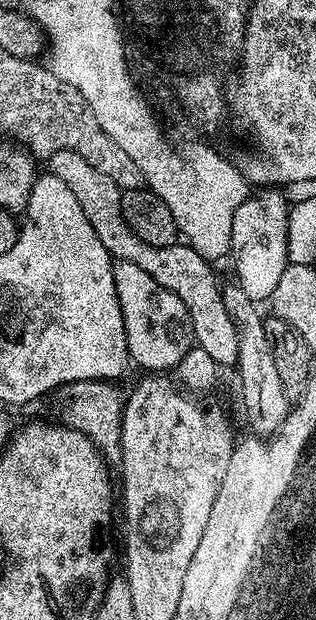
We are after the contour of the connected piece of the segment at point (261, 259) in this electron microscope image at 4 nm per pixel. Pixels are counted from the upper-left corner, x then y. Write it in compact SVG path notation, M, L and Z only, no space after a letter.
M260 190L249 195L238 214L234 214L232 246L236 256L236 272L240 275L238 285L252 301L271 301L274 286L282 278L282 270L288 265L288 213L289 201L284 201L283 191Z

